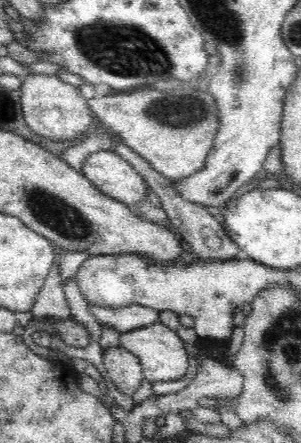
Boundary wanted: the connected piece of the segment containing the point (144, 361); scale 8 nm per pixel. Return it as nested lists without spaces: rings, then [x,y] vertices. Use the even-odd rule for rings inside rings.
[[[154,323],[154,325],[140,327],[125,333],[120,332],[119,341],[122,348],[139,359],[144,378],[149,382],[180,380],[188,371],[188,367],[190,367],[189,354],[184,341],[180,339],[178,333],[162,323]]]

